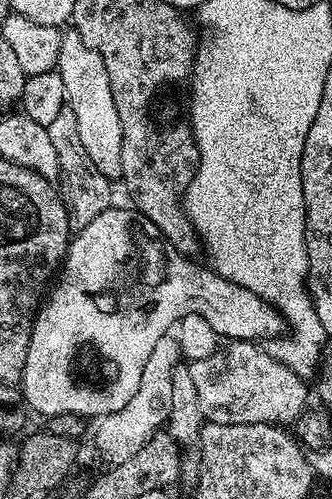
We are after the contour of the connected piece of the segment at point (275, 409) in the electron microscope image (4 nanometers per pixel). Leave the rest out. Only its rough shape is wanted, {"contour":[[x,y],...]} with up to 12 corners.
{"contour":[[257,342],[189,364],[203,420],[290,425],[307,380]]}

